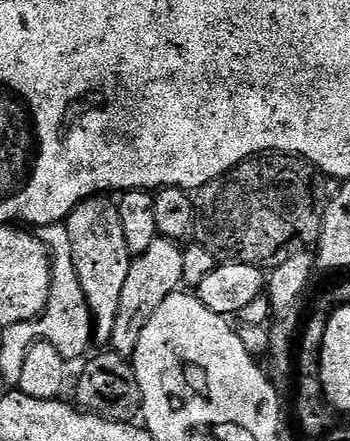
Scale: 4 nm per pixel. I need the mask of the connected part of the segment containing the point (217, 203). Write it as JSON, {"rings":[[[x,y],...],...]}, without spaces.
{"rings":[[[290,154],[248,158],[195,191],[195,241],[214,252],[221,263],[250,264],[271,271],[295,254],[315,247],[320,239],[323,181],[316,167],[304,158]]]}

